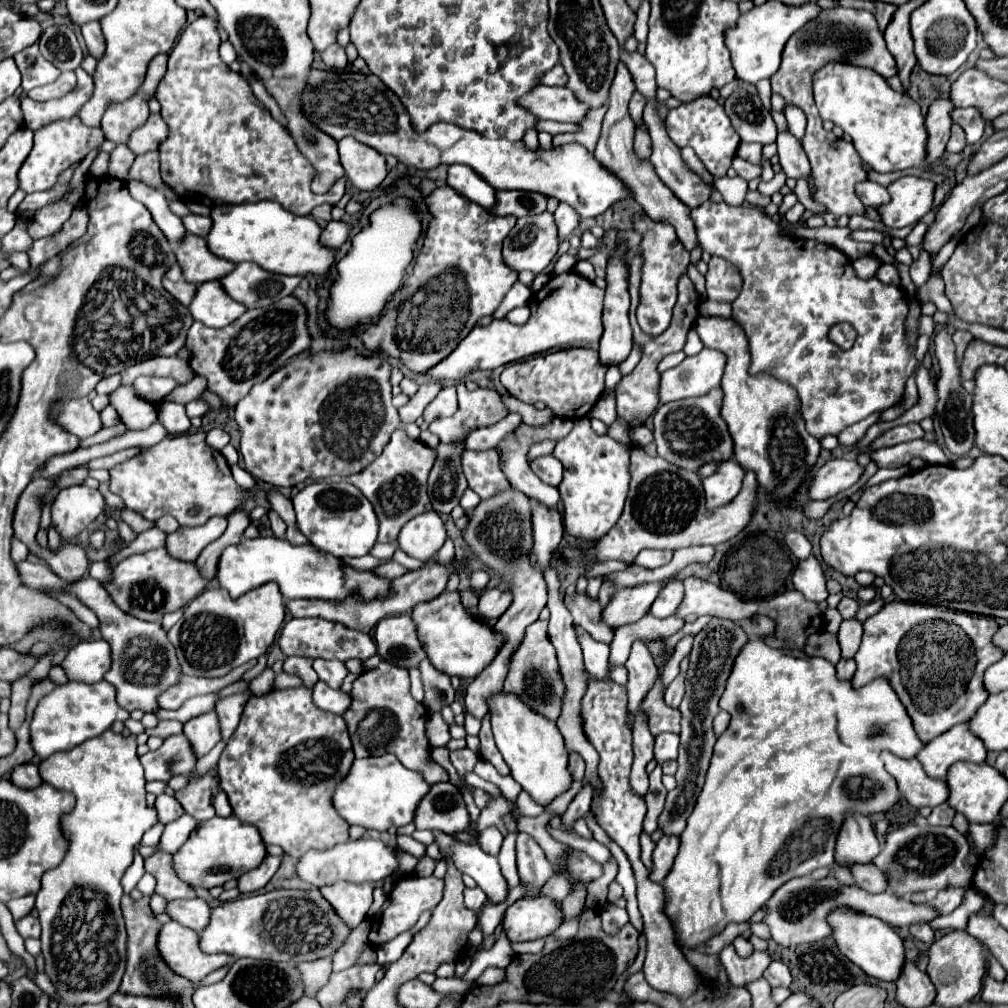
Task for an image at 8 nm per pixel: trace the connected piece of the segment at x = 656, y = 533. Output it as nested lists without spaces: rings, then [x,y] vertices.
[[[641,448],[631,450],[631,484],[629,496],[625,500],[625,510],[619,516],[619,522],[611,532],[607,532],[595,548],[587,552],[579,550],[565,550],[563,556],[573,564],[583,566],[583,558],[593,556],[595,560],[623,560],[633,564],[635,556],[643,548],[687,548],[687,546],[707,546],[707,544],[721,544],[733,536],[737,536],[751,518],[753,500],[757,494],[755,474],[747,472],[743,480],[743,490],[731,500],[731,504],[709,512],[703,500],[703,486],[697,474],[687,472],[683,468],[675,468],[667,460],[655,456],[647,456]]]

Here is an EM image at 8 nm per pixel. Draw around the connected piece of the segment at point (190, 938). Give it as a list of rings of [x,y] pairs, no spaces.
[[[177,922],[163,924],[157,940],[161,960],[165,960],[177,976],[191,980],[193,984],[201,982],[209,972],[233,962],[233,956],[229,954],[203,954],[197,942],[199,934]]]

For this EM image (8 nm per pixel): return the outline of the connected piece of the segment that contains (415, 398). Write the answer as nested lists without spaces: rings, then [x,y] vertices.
[[[425,382],[419,386],[419,390],[411,396],[411,400],[407,402],[407,406],[399,408],[399,416],[403,422],[415,422],[423,410],[427,408],[427,404],[441,392],[443,384],[441,382]]]

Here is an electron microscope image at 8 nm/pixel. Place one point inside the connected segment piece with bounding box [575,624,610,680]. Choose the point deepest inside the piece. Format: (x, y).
(595, 654)

